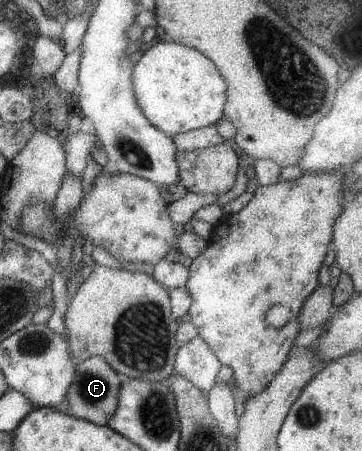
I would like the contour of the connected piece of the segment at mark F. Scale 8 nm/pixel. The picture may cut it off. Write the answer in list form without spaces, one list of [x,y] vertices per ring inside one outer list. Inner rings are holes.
[[[98,355],[89,357],[81,362],[76,362],[72,383],[68,385],[65,393],[64,400],[66,400],[68,408],[64,412],[72,417],[94,423],[94,425],[106,425],[108,419],[110,419],[110,415],[116,409],[118,391],[120,391],[120,385],[125,380],[126,377],[123,374],[114,371],[104,361],[104,358]]]

